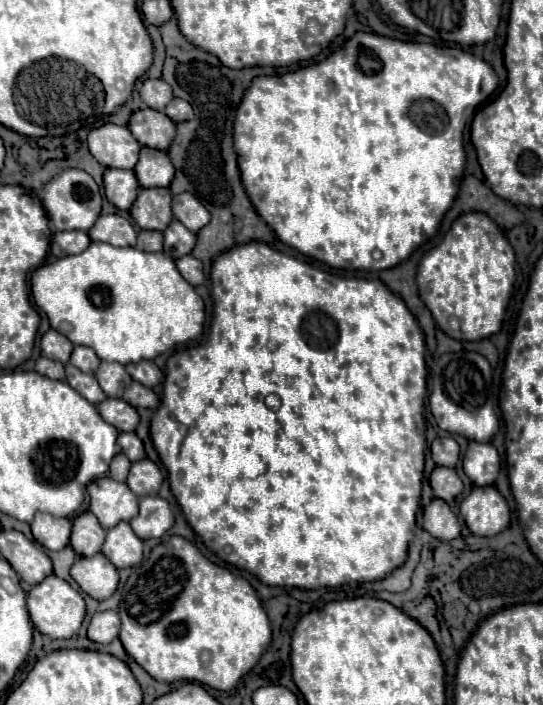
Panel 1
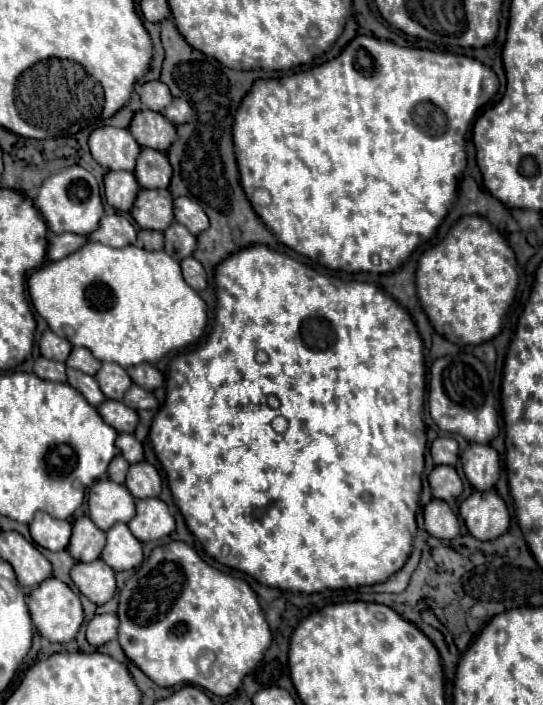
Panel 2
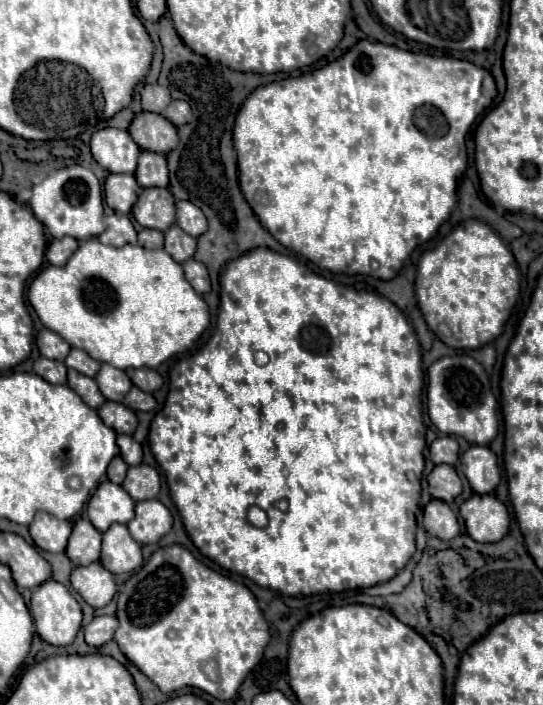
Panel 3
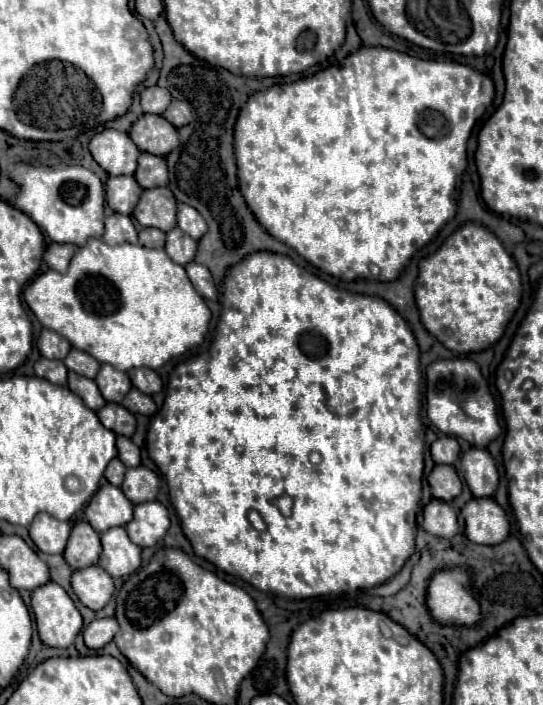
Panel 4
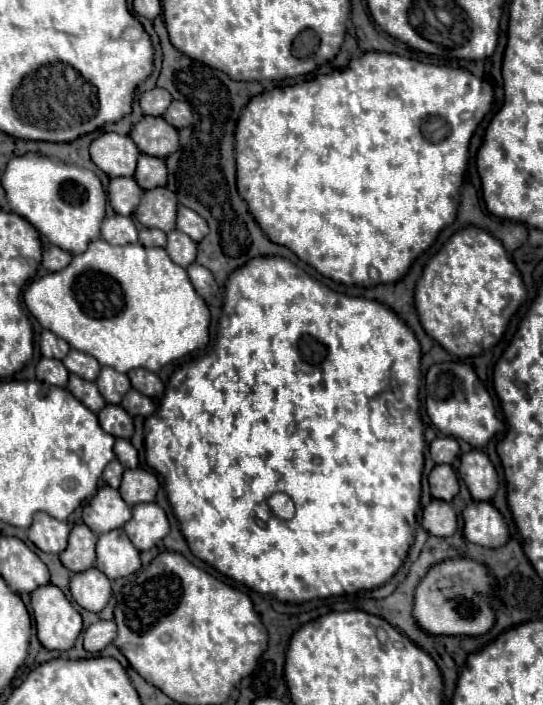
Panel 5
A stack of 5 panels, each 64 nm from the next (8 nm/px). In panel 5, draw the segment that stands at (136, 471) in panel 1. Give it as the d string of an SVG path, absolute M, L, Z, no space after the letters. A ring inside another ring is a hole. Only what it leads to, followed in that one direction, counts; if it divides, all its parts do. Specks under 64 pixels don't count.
M136 468L124 472L120 494L128 506L134 506L140 502L154 502L158 488L160 488L158 478L152 472Z

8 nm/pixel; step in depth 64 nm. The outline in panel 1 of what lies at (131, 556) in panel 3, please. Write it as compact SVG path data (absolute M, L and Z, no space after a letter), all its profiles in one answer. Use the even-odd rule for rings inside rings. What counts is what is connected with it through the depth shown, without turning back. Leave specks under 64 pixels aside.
M120 522L108 530L102 552L116 568L136 566L142 562L142 540L134 534L134 530L130 530L128 522Z

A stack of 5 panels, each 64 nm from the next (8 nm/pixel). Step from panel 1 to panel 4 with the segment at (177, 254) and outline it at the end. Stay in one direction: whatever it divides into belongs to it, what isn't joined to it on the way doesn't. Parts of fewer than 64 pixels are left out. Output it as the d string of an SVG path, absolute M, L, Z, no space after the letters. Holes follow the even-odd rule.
M178 226L174 230L170 230L166 234L166 252L168 256L176 262L176 264L188 264L190 260L194 260L196 254L196 242L182 232Z

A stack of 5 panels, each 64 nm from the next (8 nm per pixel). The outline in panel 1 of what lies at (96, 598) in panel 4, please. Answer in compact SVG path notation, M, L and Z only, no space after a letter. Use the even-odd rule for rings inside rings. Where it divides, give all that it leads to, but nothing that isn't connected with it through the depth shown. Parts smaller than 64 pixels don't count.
M102 552L90 558L78 558L70 574L94 600L106 600L118 588L118 570Z

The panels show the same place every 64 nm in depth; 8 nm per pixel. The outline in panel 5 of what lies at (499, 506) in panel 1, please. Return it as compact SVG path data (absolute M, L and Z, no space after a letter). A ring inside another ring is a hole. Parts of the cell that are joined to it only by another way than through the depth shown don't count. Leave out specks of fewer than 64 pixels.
M470 502L462 518L466 540L486 548L500 548L508 542L508 526L492 502Z

